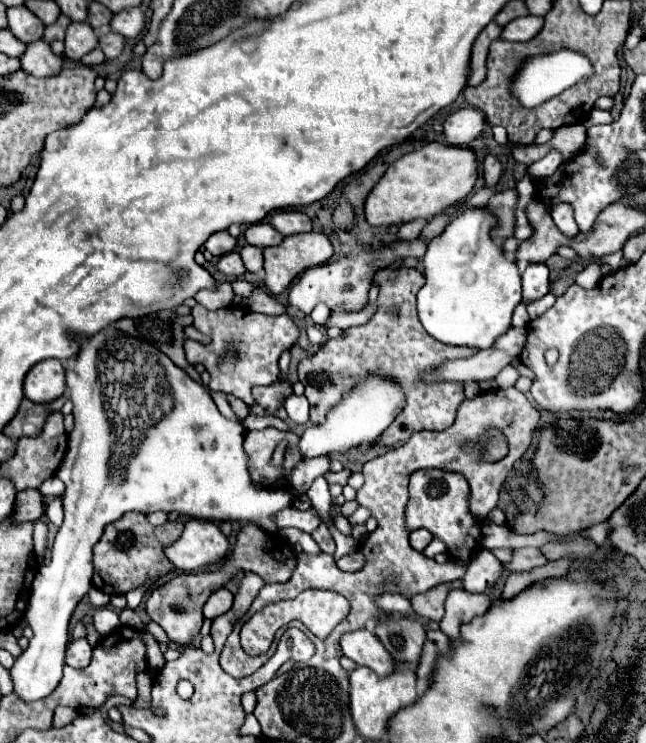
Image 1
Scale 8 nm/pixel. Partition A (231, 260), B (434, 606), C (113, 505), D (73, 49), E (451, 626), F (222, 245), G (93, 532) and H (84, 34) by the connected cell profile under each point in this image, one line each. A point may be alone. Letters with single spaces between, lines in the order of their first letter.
A
B
C G
D H
E
F

